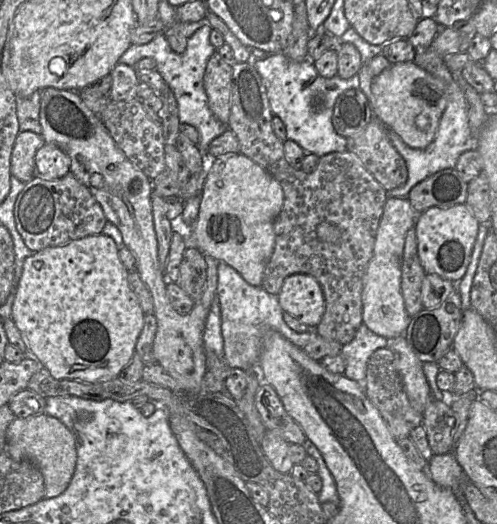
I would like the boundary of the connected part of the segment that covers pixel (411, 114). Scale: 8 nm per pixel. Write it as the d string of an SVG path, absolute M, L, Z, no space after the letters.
M413 61L391 64L372 82L374 116L395 131L411 148L425 149L435 139L440 119L448 104L447 84Z

